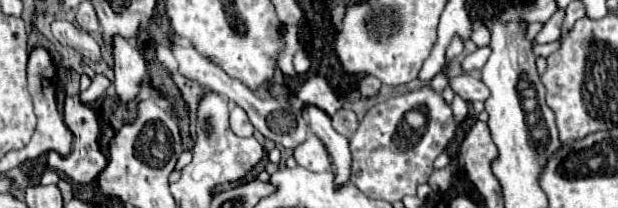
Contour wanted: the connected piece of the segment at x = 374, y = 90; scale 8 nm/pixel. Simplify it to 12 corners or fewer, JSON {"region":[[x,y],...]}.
{"region":[[363,77],[359,91],[363,97],[375,97],[381,81],[375,77]]}

